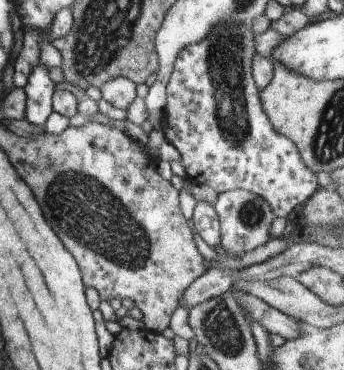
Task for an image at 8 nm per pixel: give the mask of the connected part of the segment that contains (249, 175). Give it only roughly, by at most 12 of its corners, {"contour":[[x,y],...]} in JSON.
{"contour":[[253,34],[175,56],[161,120],[185,178],[287,217],[319,187],[270,124]]}

